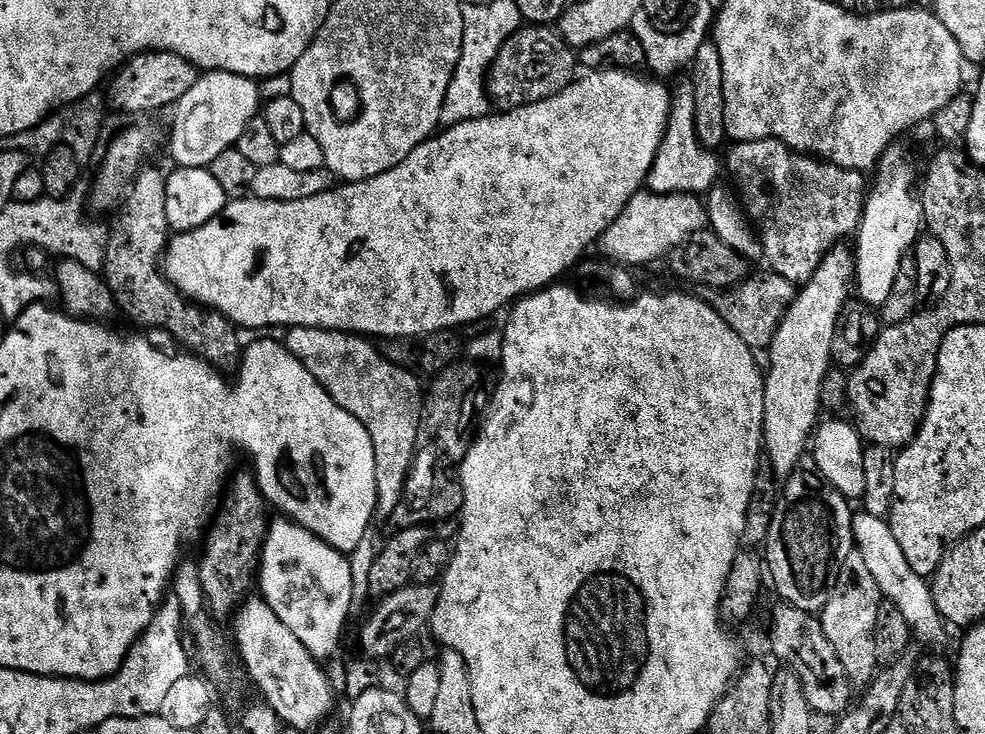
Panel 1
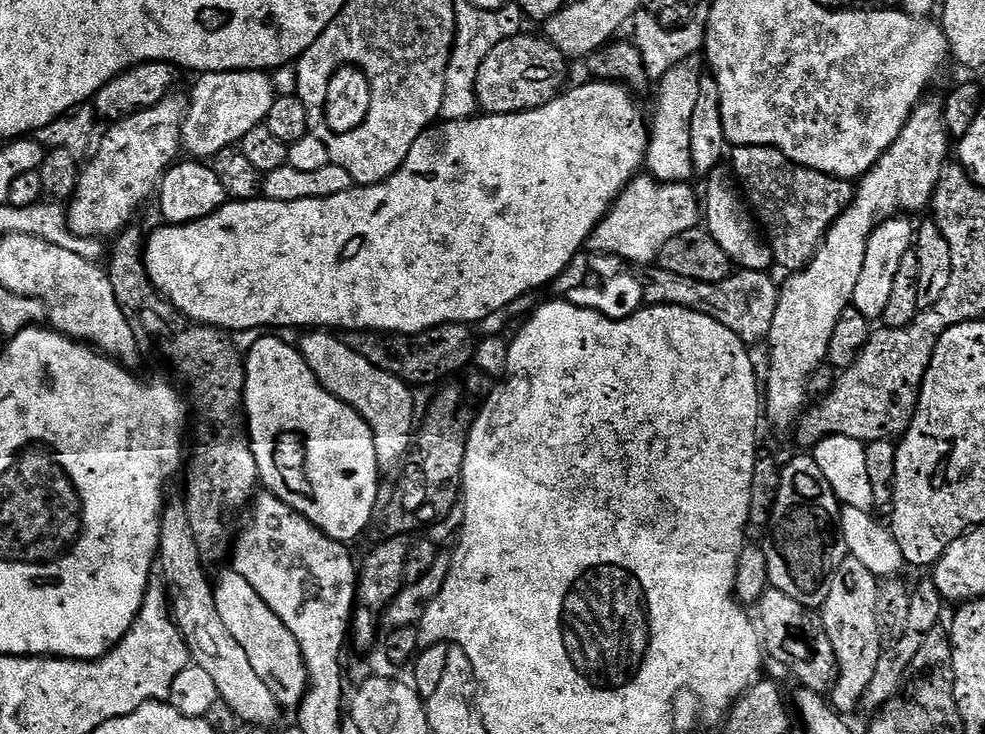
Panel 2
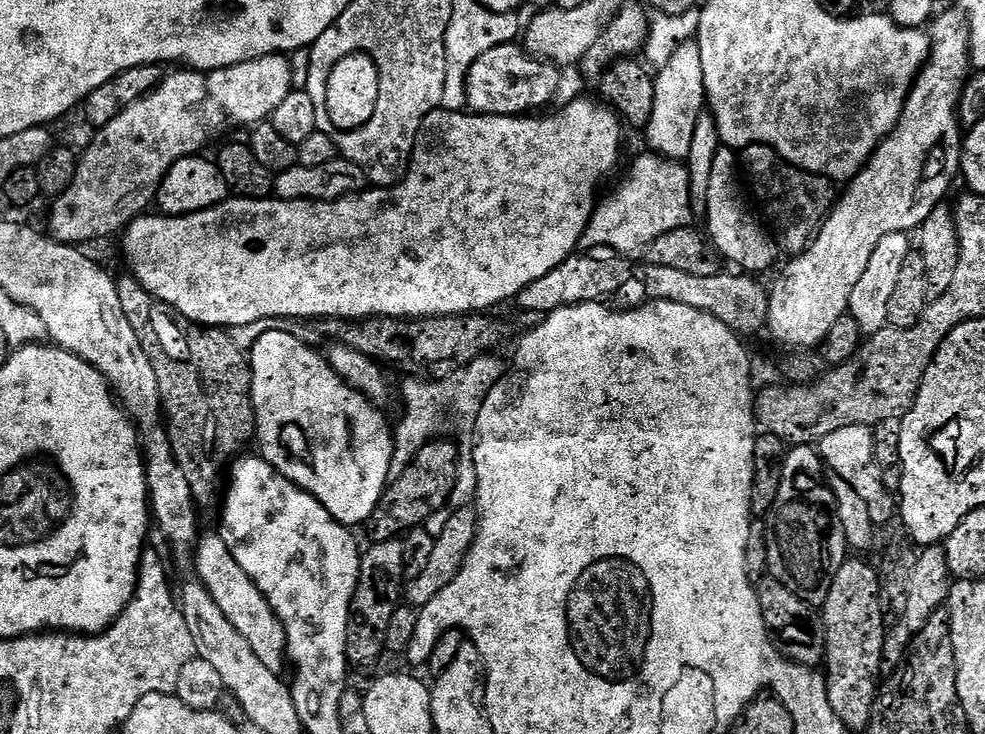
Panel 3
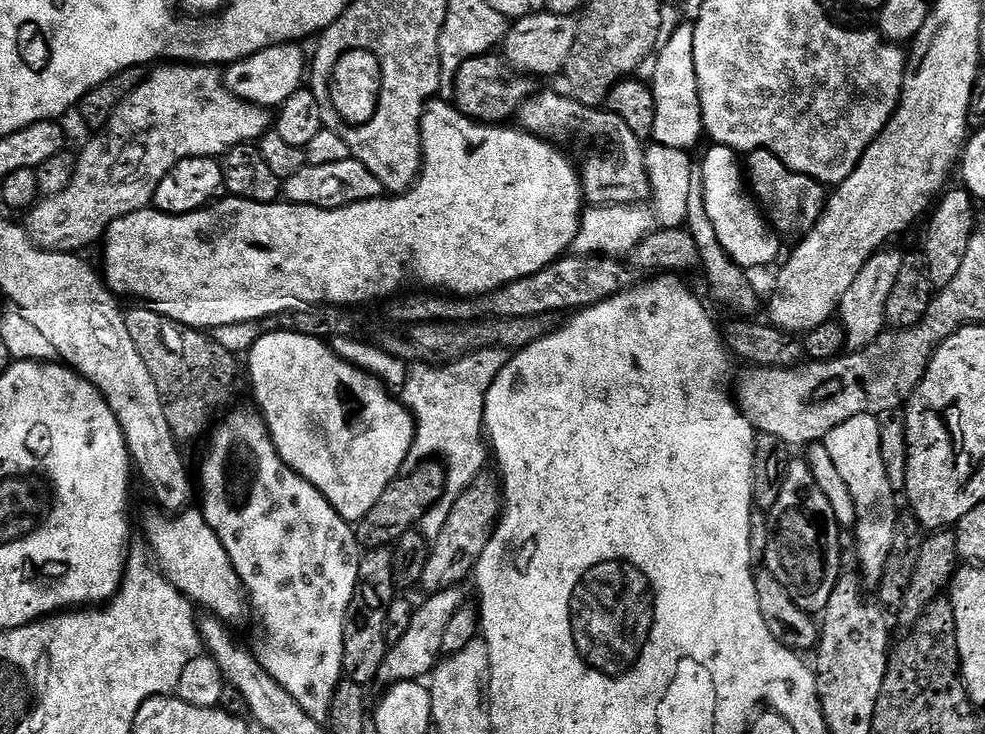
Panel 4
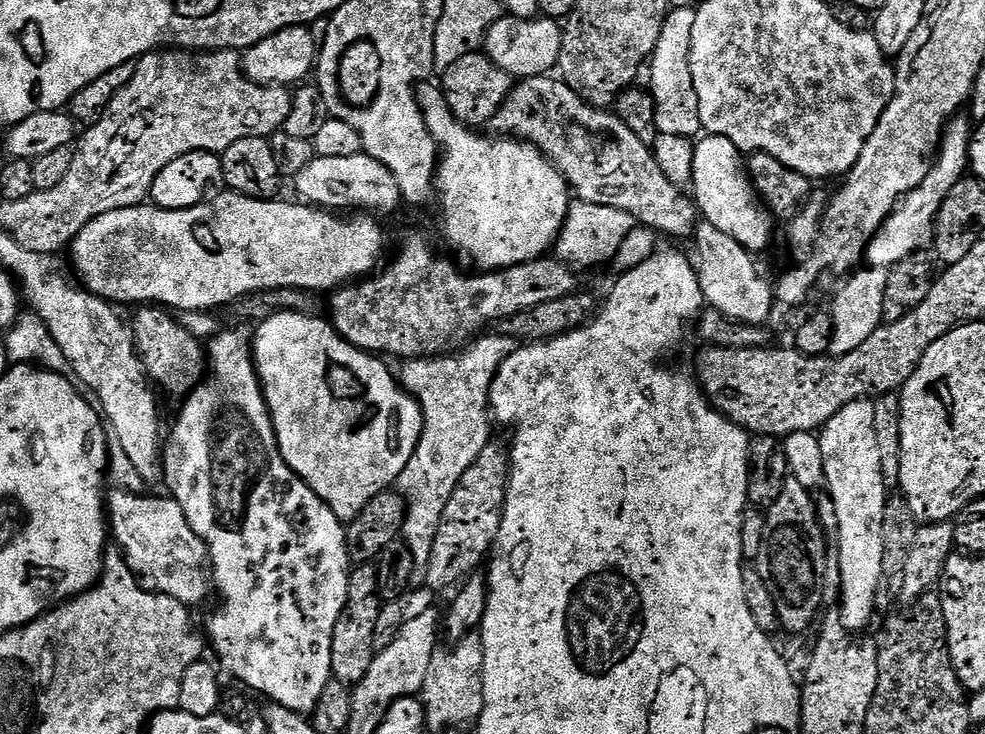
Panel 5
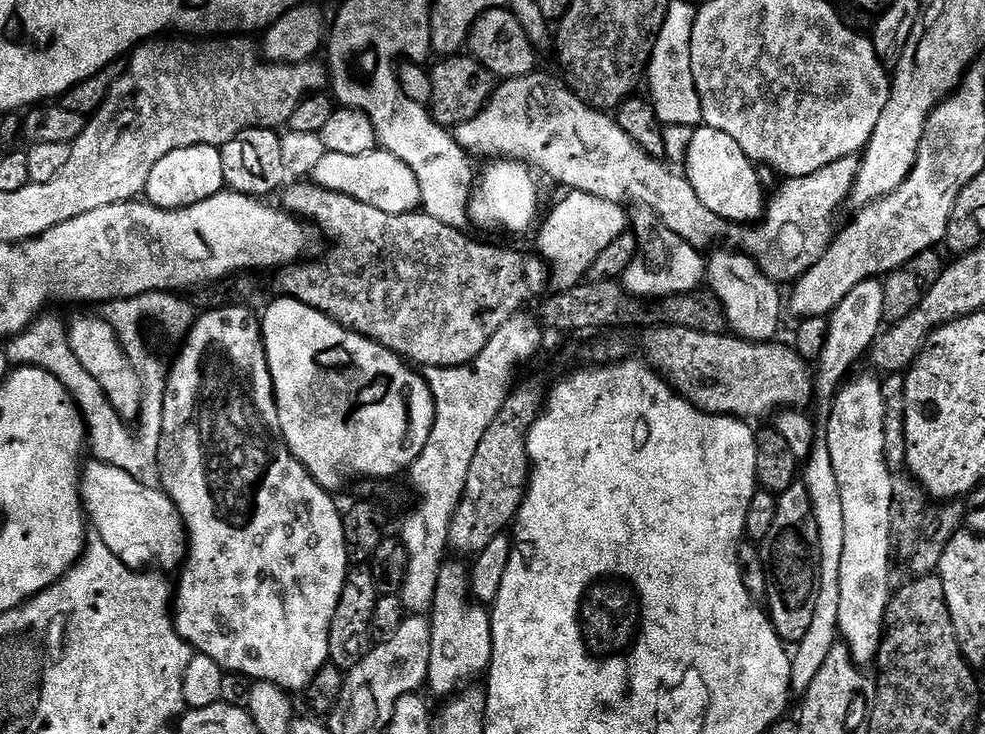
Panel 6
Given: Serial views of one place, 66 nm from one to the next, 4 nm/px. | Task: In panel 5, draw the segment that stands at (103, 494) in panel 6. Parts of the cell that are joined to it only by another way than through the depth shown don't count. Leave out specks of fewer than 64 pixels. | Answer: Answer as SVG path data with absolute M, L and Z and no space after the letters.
M124 488L111 489L106 496L110 536L120 543L119 551L141 581L165 596L195 606L207 598L208 588L210 592L208 545L190 526L180 503L164 496L135 496Z

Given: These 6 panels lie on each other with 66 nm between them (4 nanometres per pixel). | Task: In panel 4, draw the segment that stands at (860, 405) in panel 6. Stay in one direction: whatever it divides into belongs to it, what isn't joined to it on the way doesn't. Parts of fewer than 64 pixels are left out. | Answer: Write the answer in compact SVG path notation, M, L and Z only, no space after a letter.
M875 415L855 416L842 426L830 430L830 434L822 441L830 452L846 490L850 492L852 505L856 507L856 560L860 563L859 575L865 585L876 586L882 578L889 557L892 535L898 523L896 516L896 500L894 490L888 481L886 466L882 462L880 449L880 422Z

